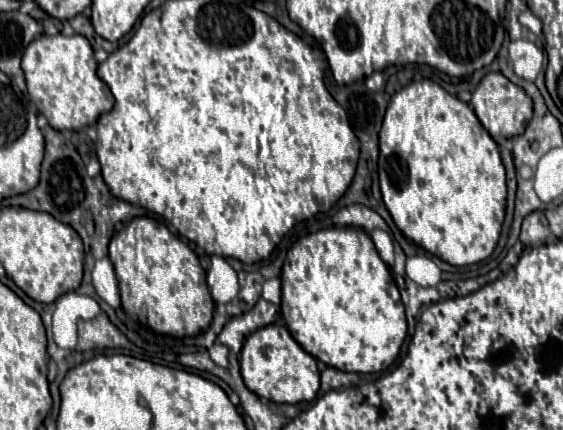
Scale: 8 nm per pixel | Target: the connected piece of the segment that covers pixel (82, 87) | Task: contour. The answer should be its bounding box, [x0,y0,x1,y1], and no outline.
[22,35,114,131]

